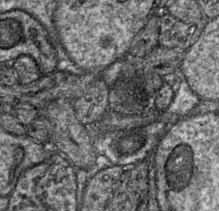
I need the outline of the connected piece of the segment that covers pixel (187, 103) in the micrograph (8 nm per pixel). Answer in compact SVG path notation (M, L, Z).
M176 72L176 76L163 76L163 79L171 86L173 86L173 83L179 84L172 103L157 119L158 121L167 123L167 128L170 128L173 124L177 123L176 120L190 115L201 99L193 92L183 72Z

